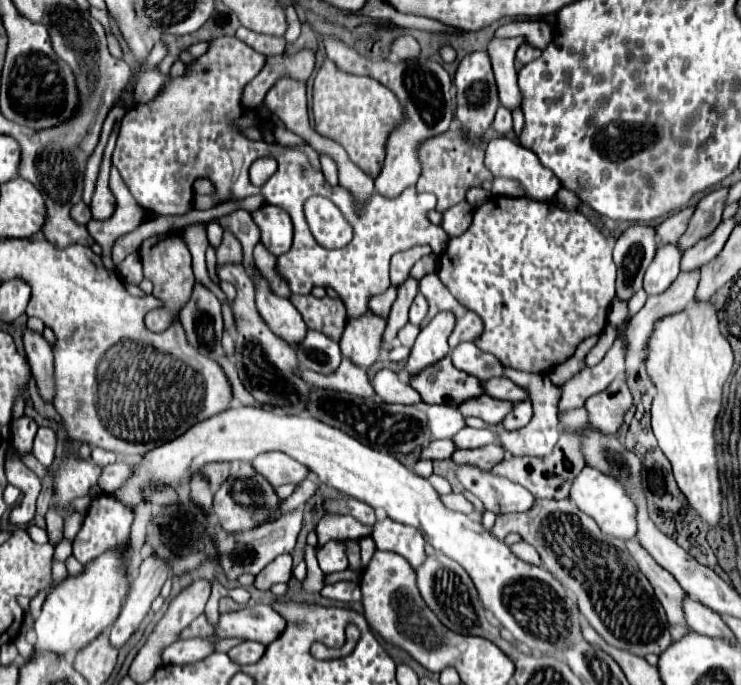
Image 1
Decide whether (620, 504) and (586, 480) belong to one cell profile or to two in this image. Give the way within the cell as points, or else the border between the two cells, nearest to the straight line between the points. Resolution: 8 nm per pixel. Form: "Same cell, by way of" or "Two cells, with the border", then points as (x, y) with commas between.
Same cell, by way of (603, 489)

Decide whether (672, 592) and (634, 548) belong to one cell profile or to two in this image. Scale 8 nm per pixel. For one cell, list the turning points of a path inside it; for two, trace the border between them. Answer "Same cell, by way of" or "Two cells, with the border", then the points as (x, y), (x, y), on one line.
Same cell, by way of (651, 571)

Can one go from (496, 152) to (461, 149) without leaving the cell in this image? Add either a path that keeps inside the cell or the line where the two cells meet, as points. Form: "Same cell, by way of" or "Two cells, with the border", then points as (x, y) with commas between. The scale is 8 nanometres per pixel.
Two cells, with the border (485, 144), (486, 150), (484, 153), (484, 163), (485, 166), (493, 173), (494, 178)

